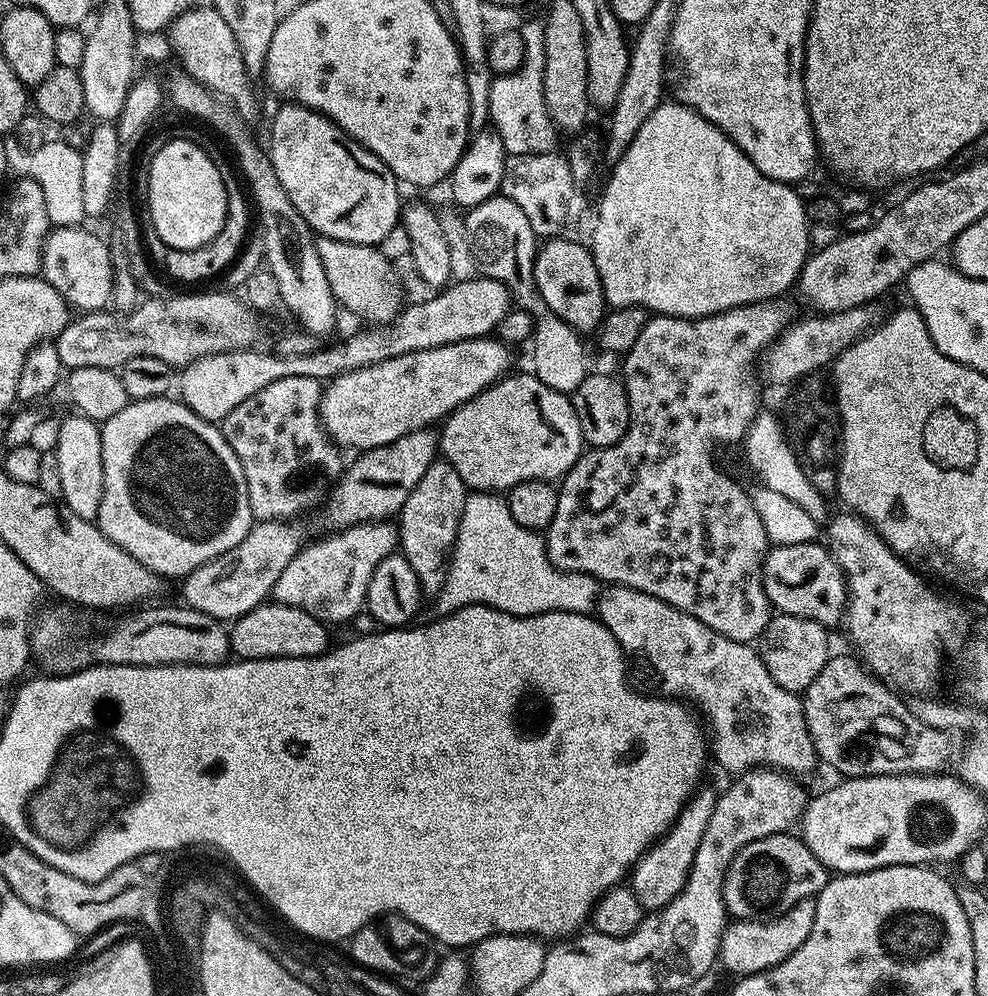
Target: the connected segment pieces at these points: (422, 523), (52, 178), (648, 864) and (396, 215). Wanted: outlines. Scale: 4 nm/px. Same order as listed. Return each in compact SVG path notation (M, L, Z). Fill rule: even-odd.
M438 458L422 474L418 486L410 490L410 498L400 507L398 513L398 548L408 559L414 574L418 574L421 593L425 597L435 598L442 590L444 579L450 567L452 548L456 545L458 522L462 518L464 503L468 501L462 478L450 462Z
M63 138L48 140L37 148L8 148L8 167L20 178L38 182L46 201L49 225L80 226L85 223L85 204L82 202L82 162L83 151L74 146L66 146Z
M697 787L692 797L684 803L676 821L668 827L666 835L650 845L631 870L632 893L646 910L664 908L682 890L682 886L686 886L694 854L702 843L702 834L706 834L706 826L710 822L710 814L714 814L718 795L717 789L704 787Z
M284 102L272 116L272 145L266 151L273 162L278 181L295 210L308 223L317 237L328 236L342 242L379 246L400 224L402 199L396 176L370 149L362 147L357 140L340 129L321 112L310 110L301 104Z

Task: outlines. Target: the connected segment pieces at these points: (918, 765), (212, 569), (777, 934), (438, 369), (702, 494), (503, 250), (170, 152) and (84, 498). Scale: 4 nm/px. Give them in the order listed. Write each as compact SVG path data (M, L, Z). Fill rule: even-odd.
M829 655L822 674L810 682L802 694L806 726L814 742L819 763L829 764L844 778L853 776L935 776L949 771L952 763L957 763L962 748L956 745L957 737L952 732L934 730L918 718L914 718L912 708L899 700L901 697L880 677L872 675L855 655Z
M286 520L253 523L246 538L242 538L234 550L226 550L226 554L196 568L183 579L183 603L221 622L237 620L242 614L265 603L290 558L294 558L294 554L298 554L306 543L303 530L296 524L299 523Z
M810 899L798 902L775 920L738 920L729 923L720 939L719 967L733 972L733 977L743 978L757 976L759 972L778 966L786 958L790 958L790 954L794 954L794 950L798 950L798 946L802 946L806 938L810 938L815 913L816 901Z
M487 335L343 372L327 381L323 389L320 419L333 441L344 439L356 450L386 446L402 434L435 425L435 420L443 421L455 408L491 388L511 369L512 356L508 352L509 345ZM340 416L345 416L344 428Z
M784 298L760 300L757 304L738 306L697 320L657 315L648 319L646 326L642 326L642 334L638 334L634 346L630 346L630 350L622 356L624 360L622 383L630 410L626 434L622 434L622 438L614 442L614 446L589 447L559 481L558 510L554 510L554 518L546 529L548 557L555 568L563 572L585 572L586 575L594 577L596 581L603 582L605 585L621 584L627 588L642 590L642 594L662 598L662 602L698 618L698 622L706 622L710 630L718 630L718 634L726 638L734 638L734 642L752 644L759 641L774 615L772 603L769 602L764 589L764 556L770 547L766 538L766 529L762 526L762 518L758 518L758 510L754 510L751 495L724 472L717 457L712 457L711 452L712 444L718 443L719 440L743 441L753 418L761 411L760 392L752 385L752 372L754 376L754 365L761 359L762 353L771 348L785 328L793 323L792 308L786 301L787 299Z
M501 194L492 196L464 214L464 236L476 270L491 280L502 282L512 295L513 305L526 310L533 318L531 375L537 376L550 390L570 394L582 386L590 374L581 333L558 318L534 282L533 266L538 251L538 237L524 211Z
M181 138L170 142L154 155L148 170L148 216L152 219L152 228L158 239L164 243L165 249L177 248L190 250L203 244L208 244L222 230L226 218L226 186L222 186L222 174L218 174L218 166L210 162L195 139Z
M71 414L60 424L56 432L54 451L58 458L59 479L62 482L60 500L78 518L95 521L102 506L104 471L102 470L101 425L95 420L79 414Z

